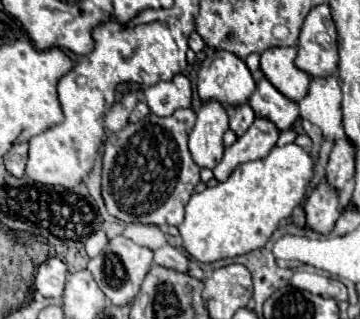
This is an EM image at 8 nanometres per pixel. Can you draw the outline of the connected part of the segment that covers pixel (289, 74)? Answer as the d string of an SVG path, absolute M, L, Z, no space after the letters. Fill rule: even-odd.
M275 46L261 54L261 70L265 78L287 98L299 102L307 90L311 76L295 66L295 46Z

